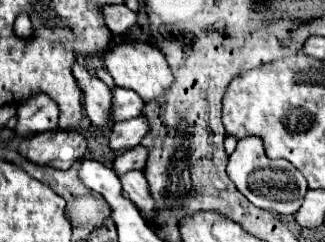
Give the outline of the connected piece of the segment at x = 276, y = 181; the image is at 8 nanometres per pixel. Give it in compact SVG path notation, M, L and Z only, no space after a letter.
M244 137L242 141L238 141L236 151L228 159L226 173L228 173L230 181L236 185L236 189L252 205L256 205L258 209L264 209L264 211L280 213L280 215L296 213L308 191L306 179L300 173L296 173L296 169L292 169L292 165L288 165L286 159L272 161L266 157L264 147L258 137Z

